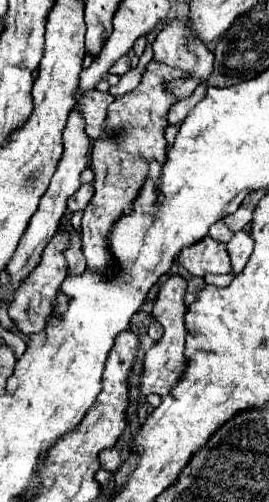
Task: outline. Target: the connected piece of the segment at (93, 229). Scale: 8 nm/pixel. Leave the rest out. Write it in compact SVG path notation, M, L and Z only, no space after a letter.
M150 60L142 72L140 84L132 92L118 96L108 106L104 124L104 132L108 136L100 136L92 144L90 154L90 168L94 172L94 196L82 216L82 252L88 260L88 266L98 268L100 272L114 270L112 256L106 252L106 234L110 232L110 226L124 214L124 210L130 210L146 180L150 160L166 160L168 142L164 138L164 128L168 126L168 110L176 102L176 96L166 92L166 84L168 80L172 82L184 76L186 72L180 68Z

